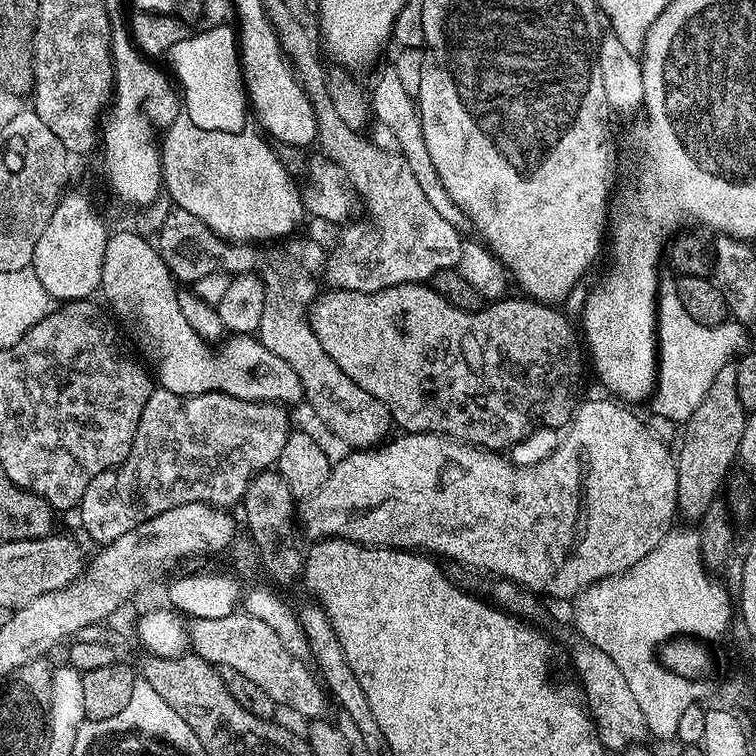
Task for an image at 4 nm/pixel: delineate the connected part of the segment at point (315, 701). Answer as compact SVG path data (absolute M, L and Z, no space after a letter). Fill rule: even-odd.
M237 610L226 618L198 618L187 625L187 643L195 655L217 666L230 666L238 674L246 674L281 708L289 708L300 716L320 718L324 713L325 687L317 673L307 668L287 643L278 634L256 617L250 617L243 610Z

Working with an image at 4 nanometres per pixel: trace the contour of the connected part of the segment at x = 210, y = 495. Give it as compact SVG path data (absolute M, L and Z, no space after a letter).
M157 387L142 410L142 418L138 418L138 430L132 439L130 454L115 468L108 468L95 476L90 486L86 486L78 505L81 526L88 531L90 539L103 546L122 538L122 534L134 530L142 522L186 502L201 500L204 504L217 506L239 505L249 480L257 472L271 469L279 461L290 431L287 411L289 409L280 402L243 400L225 392L179 396Z

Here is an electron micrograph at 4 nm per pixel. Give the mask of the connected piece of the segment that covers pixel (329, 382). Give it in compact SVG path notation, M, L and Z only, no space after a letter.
M262 316L261 320L272 320L272 332L268 332L268 328L259 328L258 339L266 346L266 350L274 350L274 354L278 354L278 358L282 358L282 362L289 364L298 374L298 378L302 382L304 400L316 411L317 418L338 439L352 444L348 446L353 449L375 449L389 435L389 433L387 434L388 428L393 427L392 415L388 413L387 406L378 398L374 398L374 394L366 394L366 390L362 390L362 386L358 386L340 369L338 362L334 362L334 358L330 358L330 354L326 354L326 350L322 350L322 342L318 342L318 338L312 333L310 325L288 324L288 320L284 320L284 316Z

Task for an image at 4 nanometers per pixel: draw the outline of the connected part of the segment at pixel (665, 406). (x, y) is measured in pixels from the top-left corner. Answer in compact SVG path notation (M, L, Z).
M670 274L667 275L666 277L663 275L657 283L657 386L652 403L654 402L656 413L680 424L686 422L701 404L702 398L705 397L717 374L731 365L732 358L734 360L749 349L750 333L747 326L732 318L716 326L702 325L691 318L679 299L676 278Z

